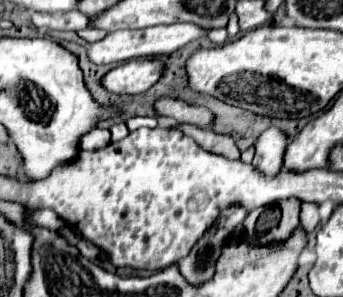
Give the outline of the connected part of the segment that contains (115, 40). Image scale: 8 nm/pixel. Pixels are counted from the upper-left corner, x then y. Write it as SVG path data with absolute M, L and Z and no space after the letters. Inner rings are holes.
M170 24L170 26L150 26L142 30L118 30L110 32L104 40L94 42L88 46L88 56L94 64L120 64L132 58L156 58L156 56L170 56L172 52L180 50L192 40L198 40L206 36L208 30L202 26L190 26L190 24Z

